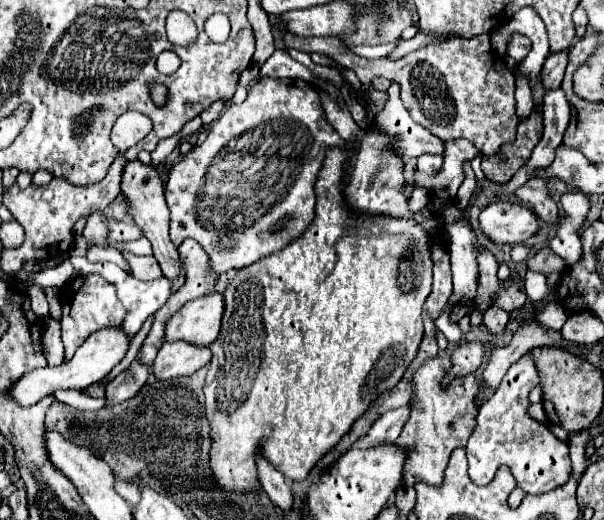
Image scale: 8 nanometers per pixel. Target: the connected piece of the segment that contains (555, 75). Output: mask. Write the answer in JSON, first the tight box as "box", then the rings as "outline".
{"box":[539,51,567,91],"outline":[[[561,51],[561,53],[555,53],[555,55],[547,57],[547,61],[543,63],[541,75],[539,75],[539,81],[541,81],[545,91],[561,87],[565,65],[567,65],[567,51]]]}

